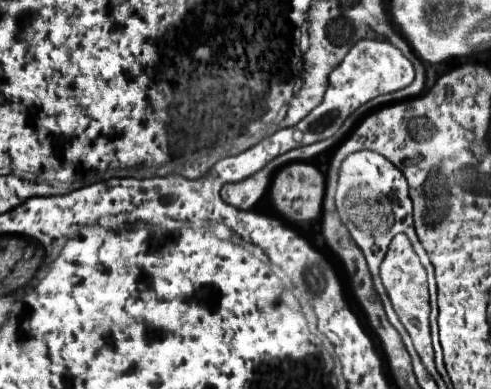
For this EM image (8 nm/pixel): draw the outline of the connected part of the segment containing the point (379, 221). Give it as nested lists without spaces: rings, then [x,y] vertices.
[[[357,150],[357,152],[349,154],[341,164],[335,204],[337,204],[337,212],[343,220],[343,224],[349,228],[353,240],[363,250],[363,254],[369,262],[369,270],[373,274],[375,290],[379,292],[379,296],[383,300],[383,306],[385,306],[385,312],[387,312],[389,320],[393,322],[395,328],[401,328],[401,322],[399,322],[395,310],[391,308],[391,300],[385,294],[385,288],[383,288],[381,278],[379,278],[379,266],[385,258],[385,250],[389,248],[391,238],[399,232],[407,234],[415,252],[417,252],[417,256],[423,260],[423,266],[425,268],[433,266],[429,262],[429,256],[423,250],[417,234],[415,234],[415,228],[413,228],[413,202],[409,198],[409,186],[407,186],[407,180],[403,176],[403,172],[395,164],[391,164],[385,156],[381,156],[373,150]]]

